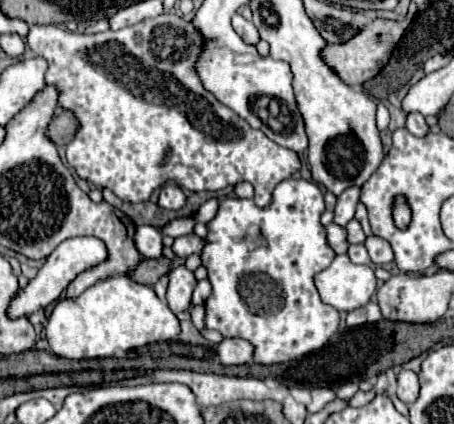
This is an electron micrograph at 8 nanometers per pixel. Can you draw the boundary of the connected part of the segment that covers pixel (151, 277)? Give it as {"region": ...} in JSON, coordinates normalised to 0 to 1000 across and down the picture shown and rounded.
{"region":[[[357,604],[357,608],[344,608],[344,613],[313,613],[300,632],[295,632],[295,646],[286,646],[291,660],[308,665],[308,670],[344,670],[352,651],[361,651],[366,642],[374,637],[374,618]]]}

